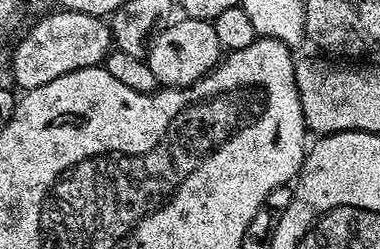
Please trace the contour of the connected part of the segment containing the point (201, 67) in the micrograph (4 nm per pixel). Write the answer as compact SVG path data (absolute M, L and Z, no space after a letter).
M183 16L181 20L171 20L154 36L150 50L144 58L148 67L152 67L152 75L156 75L159 86L167 89L184 89L201 77L207 77L224 56L224 50L216 39L216 31L211 22L188 16Z

